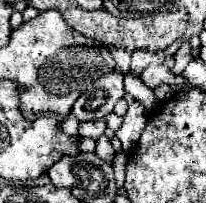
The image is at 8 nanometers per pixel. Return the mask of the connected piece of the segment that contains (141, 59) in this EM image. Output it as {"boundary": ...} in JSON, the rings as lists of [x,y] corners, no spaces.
{"boundary":[[[133,52],[131,54],[131,74],[139,76],[149,64],[163,64],[165,52]]]}

